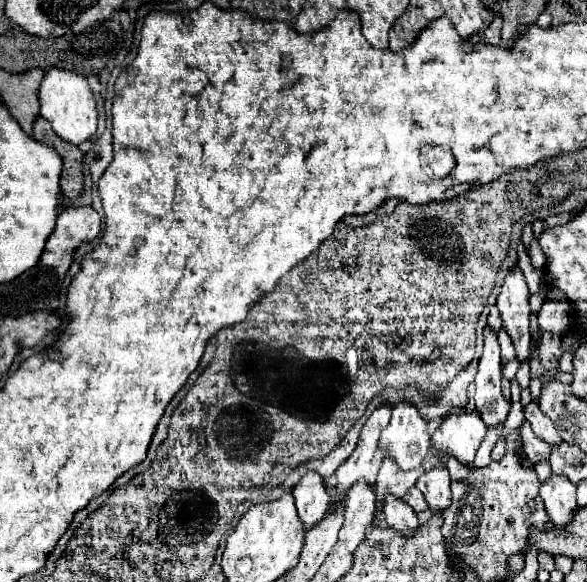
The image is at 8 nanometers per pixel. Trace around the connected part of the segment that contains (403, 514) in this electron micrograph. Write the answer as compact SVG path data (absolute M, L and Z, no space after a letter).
M386 498L384 514L386 514L388 526L396 528L404 534L408 534L410 530L414 530L418 526L416 512L410 510L410 506L406 506L406 502L402 502L402 498Z

